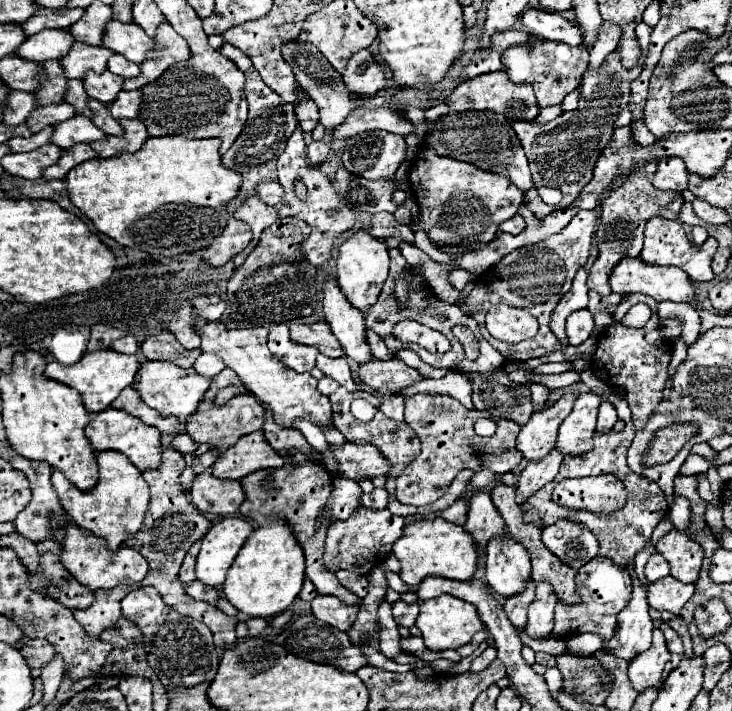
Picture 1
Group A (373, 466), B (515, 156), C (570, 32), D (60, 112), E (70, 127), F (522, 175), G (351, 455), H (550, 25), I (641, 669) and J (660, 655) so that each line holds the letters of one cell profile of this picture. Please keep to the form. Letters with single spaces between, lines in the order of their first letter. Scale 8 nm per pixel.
A G
B F
C H
D
E
I J

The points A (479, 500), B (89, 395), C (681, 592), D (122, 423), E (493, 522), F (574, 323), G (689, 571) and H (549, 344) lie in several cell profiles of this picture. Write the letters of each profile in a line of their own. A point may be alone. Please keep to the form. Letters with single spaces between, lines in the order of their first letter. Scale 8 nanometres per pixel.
A E
B
C
D
F
G
H

